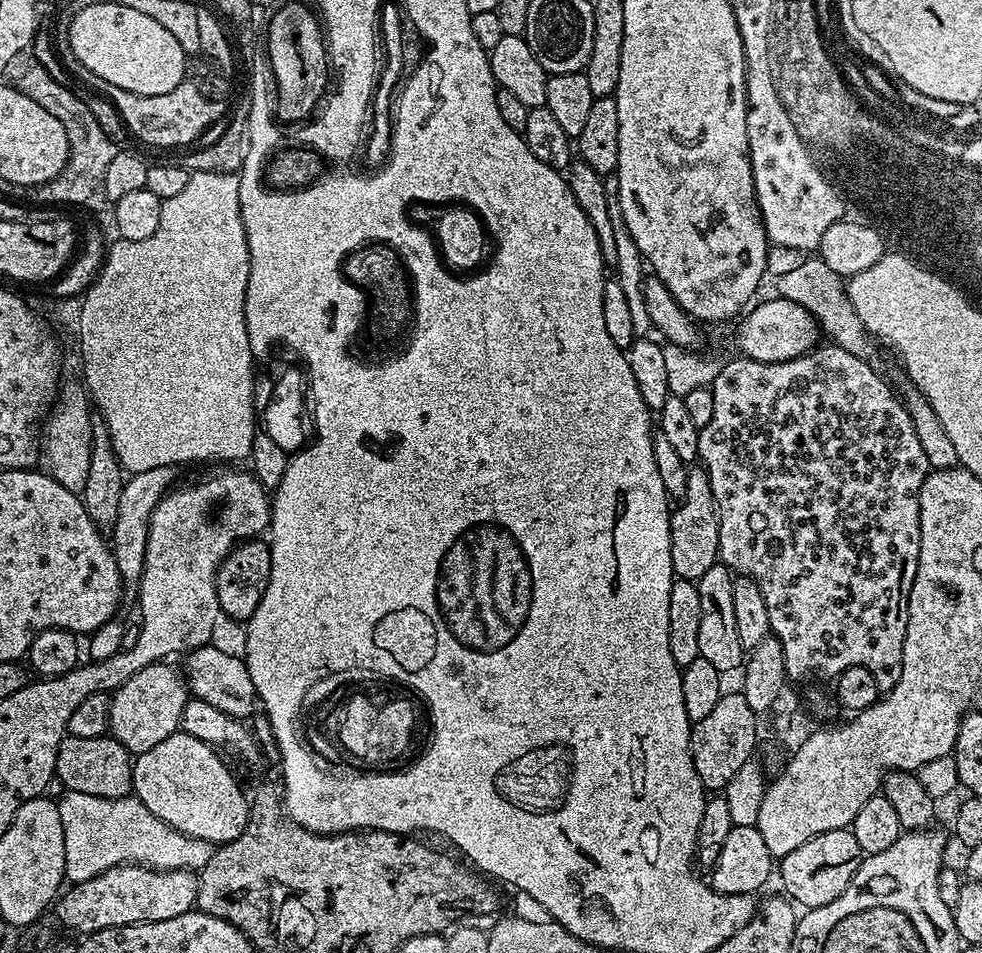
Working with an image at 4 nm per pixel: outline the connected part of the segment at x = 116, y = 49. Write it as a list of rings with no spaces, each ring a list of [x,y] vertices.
[[[113,2],[86,6],[73,17],[68,38],[79,67],[127,92],[147,96],[166,94],[182,82],[186,55],[178,40],[154,18],[129,6]]]

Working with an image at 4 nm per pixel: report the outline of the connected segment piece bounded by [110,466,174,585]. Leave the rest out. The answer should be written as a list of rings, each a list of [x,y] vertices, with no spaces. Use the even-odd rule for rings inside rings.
[[[158,466],[158,470],[134,472],[125,479],[122,498],[118,505],[118,522],[114,522],[114,526],[110,529],[112,557],[120,571],[120,579],[125,585],[135,585],[140,570],[144,567],[148,523],[164,493],[173,487],[172,475],[174,475],[173,469]]]

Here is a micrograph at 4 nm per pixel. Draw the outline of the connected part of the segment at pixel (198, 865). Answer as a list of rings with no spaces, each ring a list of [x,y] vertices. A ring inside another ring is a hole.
[[[65,791],[63,797],[57,799],[58,813],[64,831],[65,879],[69,883],[80,883],[104,873],[106,869],[120,864],[140,864],[147,868],[186,869],[200,871],[204,868],[215,852],[215,845],[206,840],[194,839],[178,830],[174,830],[168,823],[162,822],[156,815],[151,814],[141,800],[135,796],[122,799],[98,798],[90,794],[78,794]]]

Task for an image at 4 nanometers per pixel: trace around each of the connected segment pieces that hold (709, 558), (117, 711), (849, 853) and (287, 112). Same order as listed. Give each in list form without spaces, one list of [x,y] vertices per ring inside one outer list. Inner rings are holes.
[[[699,466],[687,469],[686,492],[671,509],[670,562],[673,577],[697,581],[714,566],[720,558],[718,546],[718,518],[714,506],[714,494],[710,492],[710,478]]]
[[[161,662],[146,666],[138,670],[130,682],[111,693],[108,727],[114,739],[130,754],[139,754],[158,746],[158,742],[166,742],[166,738],[173,736],[180,727],[182,710],[190,693],[185,677],[170,665]]]
[[[848,828],[830,830],[818,834],[818,838],[810,838],[810,842],[802,842],[798,850],[790,850],[790,854],[779,857],[778,880],[780,876],[781,882],[784,883],[783,891],[801,909],[826,906],[834,902],[834,898],[838,898],[838,894],[842,894],[846,886],[850,886],[850,878],[854,878],[861,859],[858,838],[854,838],[851,830]]]
[[[288,2],[271,13],[266,32],[268,58],[274,74],[274,114],[281,122],[305,121],[321,103],[330,80],[330,62],[319,17],[300,2]]]

